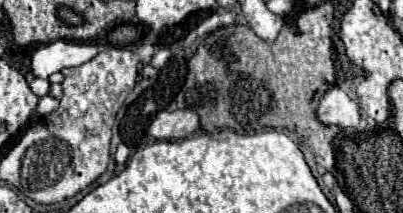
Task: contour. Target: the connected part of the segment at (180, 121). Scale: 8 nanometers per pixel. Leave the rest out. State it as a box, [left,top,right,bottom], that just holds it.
[148,110,200,140]

